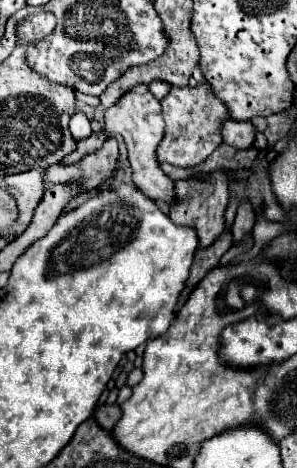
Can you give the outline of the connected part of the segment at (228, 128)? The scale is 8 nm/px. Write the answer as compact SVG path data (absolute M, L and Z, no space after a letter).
M228 119L226 126L222 128L222 136L224 136L224 142L238 148L238 150L248 150L254 142L254 136L256 136L256 128L250 120L235 121Z

